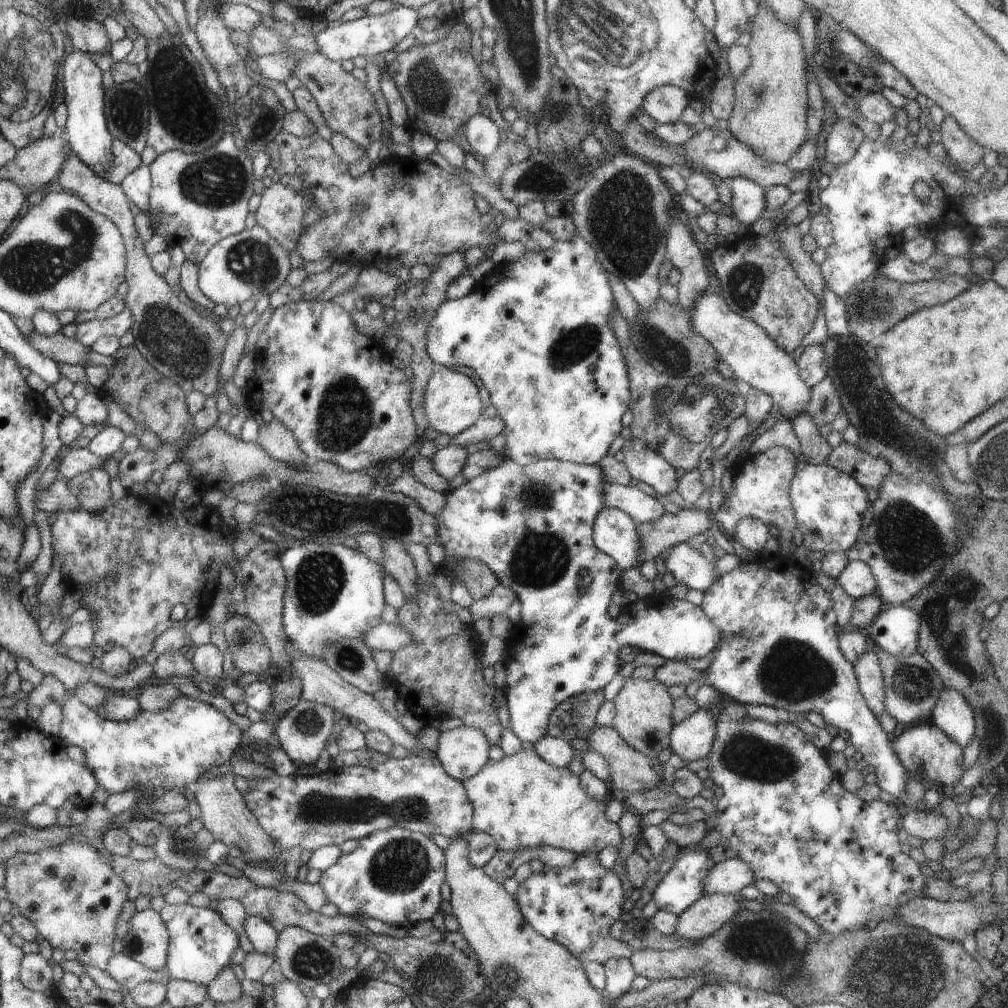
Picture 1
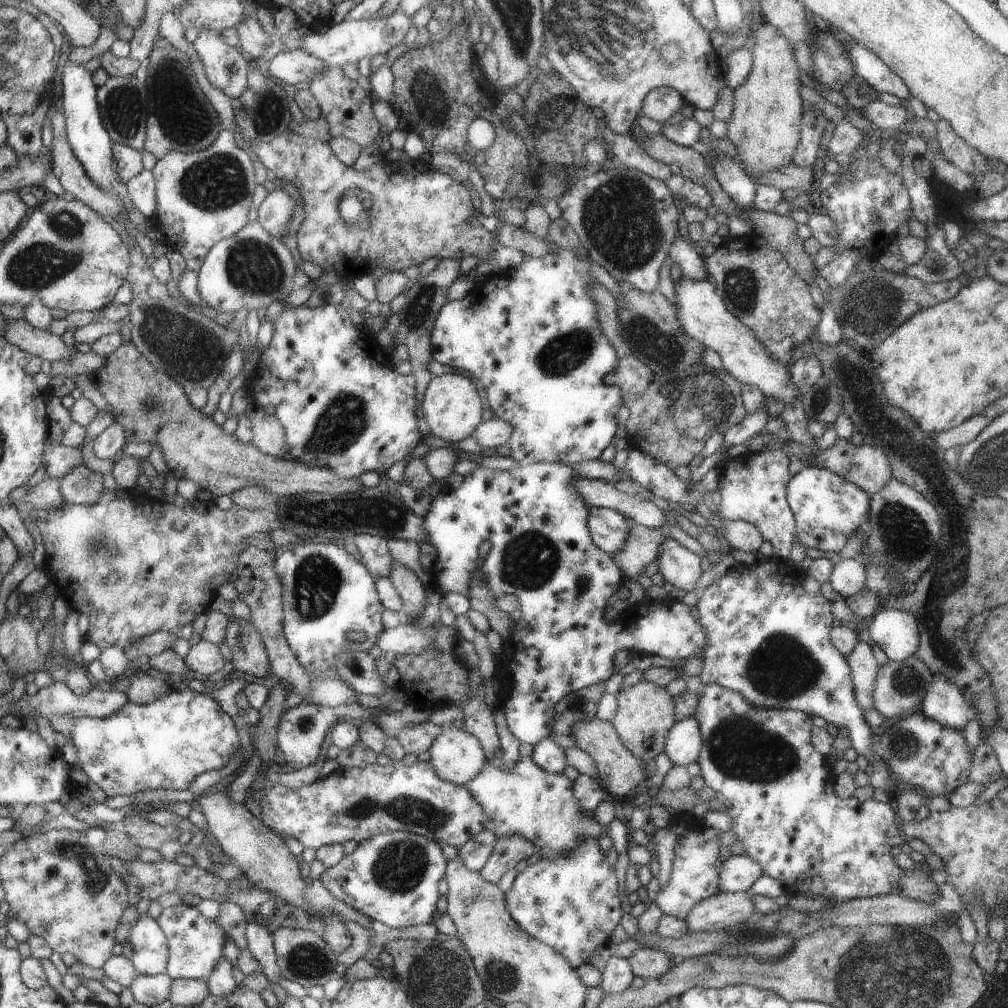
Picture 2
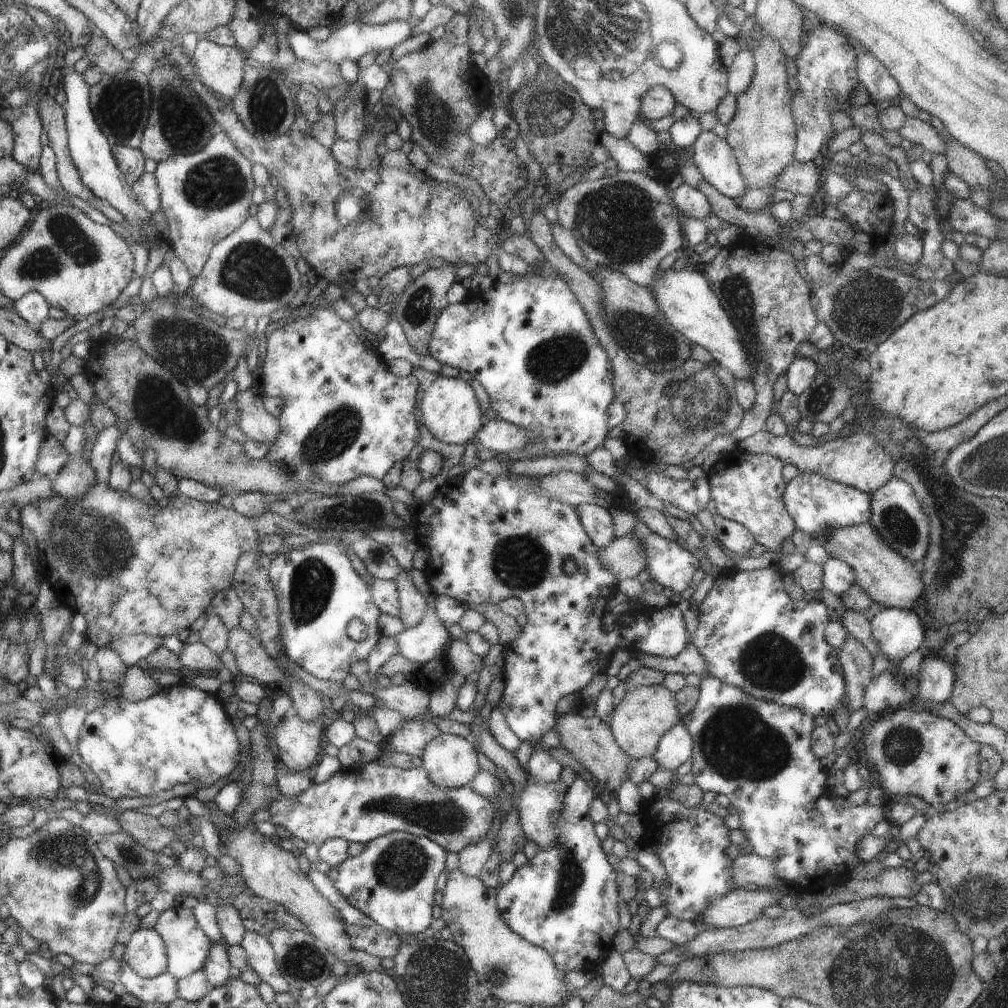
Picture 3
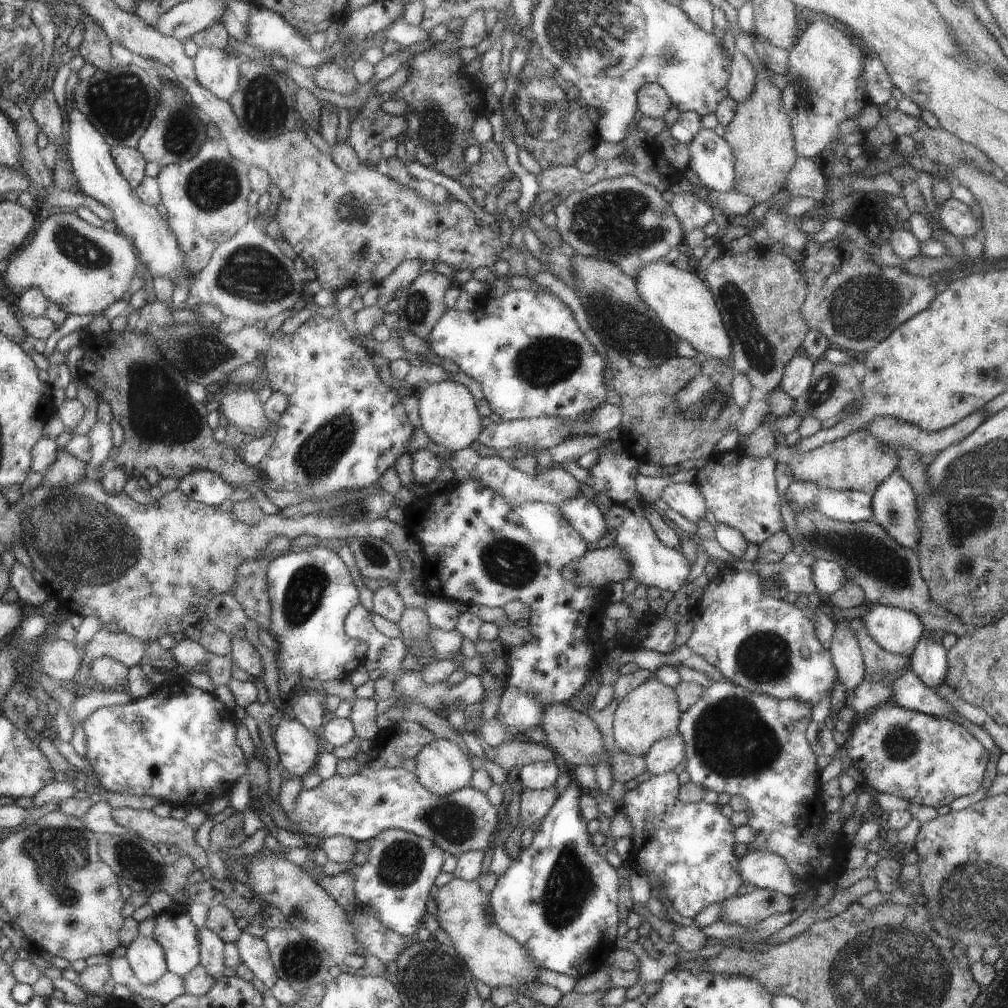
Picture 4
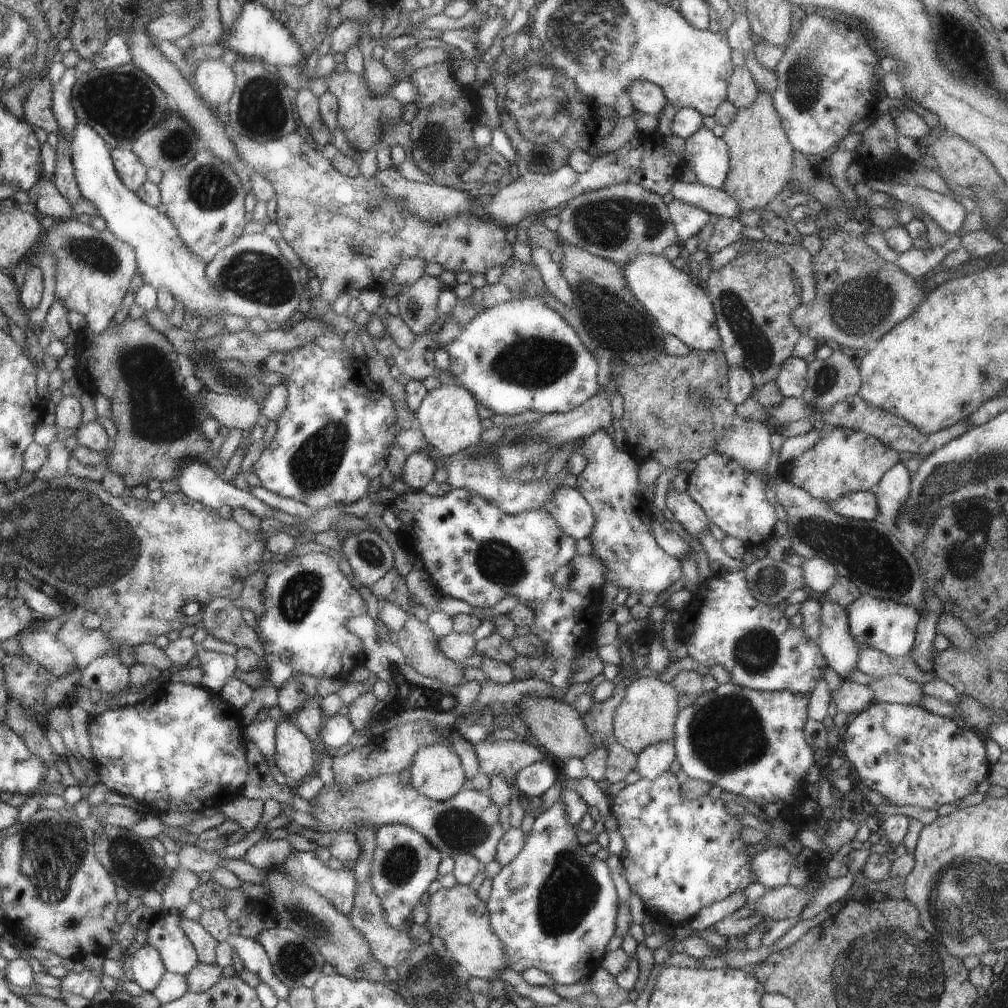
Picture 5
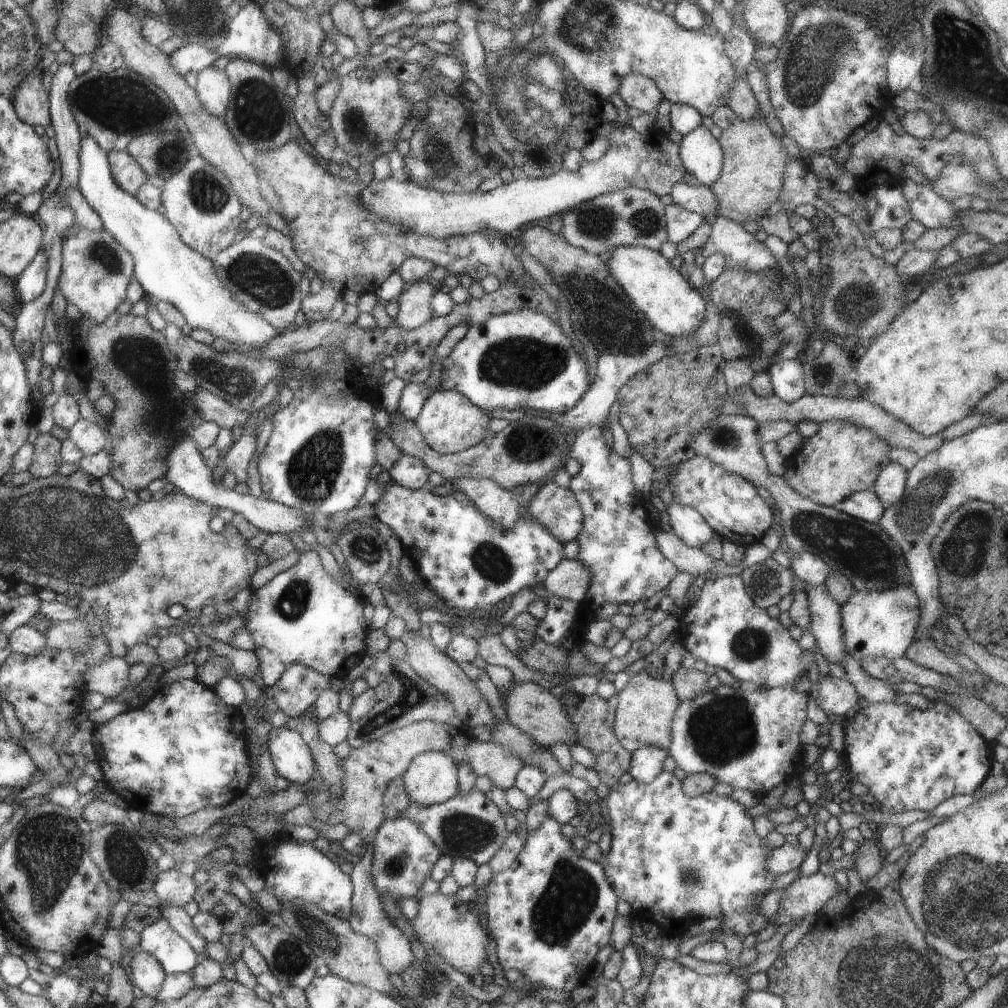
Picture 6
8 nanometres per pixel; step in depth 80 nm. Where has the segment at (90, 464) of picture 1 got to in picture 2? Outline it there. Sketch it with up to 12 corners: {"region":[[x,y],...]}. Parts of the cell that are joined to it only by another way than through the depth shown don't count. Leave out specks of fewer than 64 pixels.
{"region":[[50,444],[44,454],[47,478],[64,478],[84,465],[81,448]]}

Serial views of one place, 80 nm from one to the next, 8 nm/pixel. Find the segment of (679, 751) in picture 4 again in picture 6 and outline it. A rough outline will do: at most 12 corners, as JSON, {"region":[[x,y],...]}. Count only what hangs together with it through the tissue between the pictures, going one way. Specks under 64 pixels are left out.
{"region":[[640,747],[632,753],[628,774],[649,783],[663,770],[668,750]]}

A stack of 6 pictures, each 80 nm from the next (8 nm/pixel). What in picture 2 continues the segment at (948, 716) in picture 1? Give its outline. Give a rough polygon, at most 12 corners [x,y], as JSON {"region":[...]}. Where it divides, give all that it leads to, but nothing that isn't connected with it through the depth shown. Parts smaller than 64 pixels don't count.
{"region":[[942,674],[922,700],[922,713],[958,732],[976,716]]}

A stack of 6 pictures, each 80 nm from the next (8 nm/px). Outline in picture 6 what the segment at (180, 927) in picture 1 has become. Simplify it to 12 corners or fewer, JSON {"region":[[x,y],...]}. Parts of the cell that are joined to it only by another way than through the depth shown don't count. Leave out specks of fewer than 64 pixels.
{"region":[[165,918],[139,935],[168,975],[191,971],[198,952]]}

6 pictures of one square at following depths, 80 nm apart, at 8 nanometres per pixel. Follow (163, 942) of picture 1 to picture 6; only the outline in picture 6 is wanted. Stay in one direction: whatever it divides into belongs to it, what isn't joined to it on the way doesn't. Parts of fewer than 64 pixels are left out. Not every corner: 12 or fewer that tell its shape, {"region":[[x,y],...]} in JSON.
{"region":[[139,950],[127,971],[145,996],[157,1000],[168,974]]}

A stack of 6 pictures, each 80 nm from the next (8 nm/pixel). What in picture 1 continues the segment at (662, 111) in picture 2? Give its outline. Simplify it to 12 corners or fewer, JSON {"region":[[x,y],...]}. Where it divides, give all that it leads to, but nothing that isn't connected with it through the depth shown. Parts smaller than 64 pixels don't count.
{"region":[[664,85],[648,93],[640,111],[658,124],[675,123],[689,94]]}

